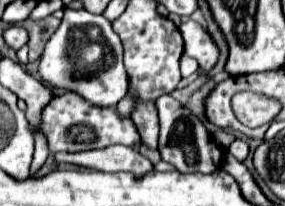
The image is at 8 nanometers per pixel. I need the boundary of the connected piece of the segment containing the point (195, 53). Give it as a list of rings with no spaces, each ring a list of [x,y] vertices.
[[[183,19],[179,31],[185,39],[185,55],[197,59],[201,71],[211,71],[219,61],[219,47],[205,27],[201,27],[193,19]]]

